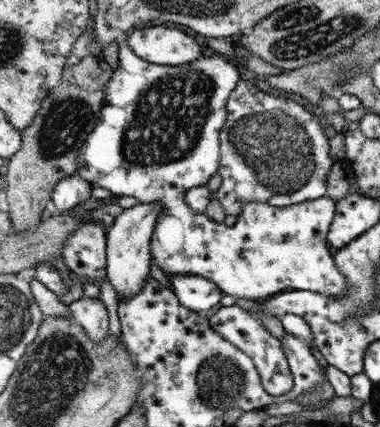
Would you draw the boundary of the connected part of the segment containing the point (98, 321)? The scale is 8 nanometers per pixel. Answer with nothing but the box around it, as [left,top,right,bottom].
[69,297,110,343]

